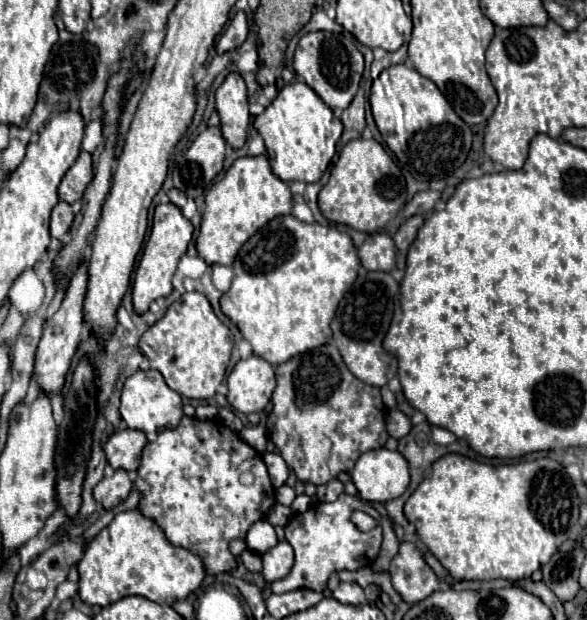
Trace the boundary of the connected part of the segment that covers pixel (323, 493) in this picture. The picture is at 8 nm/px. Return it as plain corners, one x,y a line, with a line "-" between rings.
331,480
327,484
321,484
317,488
317,500
319,502
335,502
339,498
339,494
343,494
343,484
339,480

